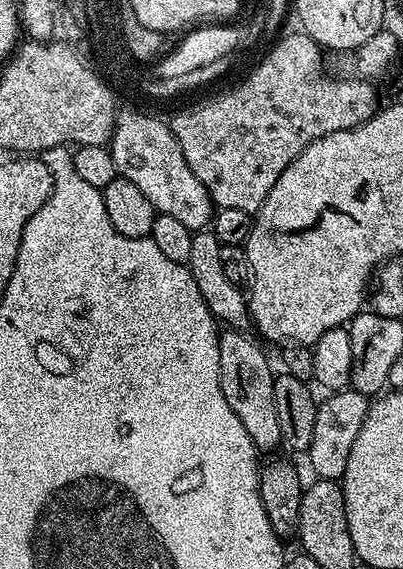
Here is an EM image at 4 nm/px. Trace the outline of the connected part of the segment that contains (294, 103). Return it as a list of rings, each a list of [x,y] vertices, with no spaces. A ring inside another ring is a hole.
[[[304,31],[298,33],[290,33],[287,37],[282,37],[270,49],[270,54],[243,79],[239,85],[231,87],[227,93],[222,93],[219,97],[214,97],[211,101],[202,101],[199,105],[194,105],[191,109],[182,109],[174,118],[169,118],[168,124],[172,135],[176,139],[176,143],[180,143],[180,151],[184,151],[184,159],[188,163],[188,167],[192,167],[192,175],[196,175],[196,179],[200,179],[200,183],[204,183],[204,187],[208,191],[210,200],[214,202],[218,209],[227,209],[228,207],[236,207],[240,211],[251,215],[257,213],[258,208],[264,203],[264,199],[268,199],[268,191],[272,191],[272,187],[276,187],[276,179],[280,179],[280,175],[284,175],[284,171],[294,160],[300,155],[300,151],[304,151],[304,147],[308,147],[316,139],[320,139],[329,133],[336,131],[348,131],[352,127],[364,124],[368,119],[372,119],[380,108],[378,102],[378,93],[373,89],[371,82],[366,79],[359,79],[353,75],[345,75],[346,77],[329,77],[326,69],[322,66],[323,50],[310,38]]]

